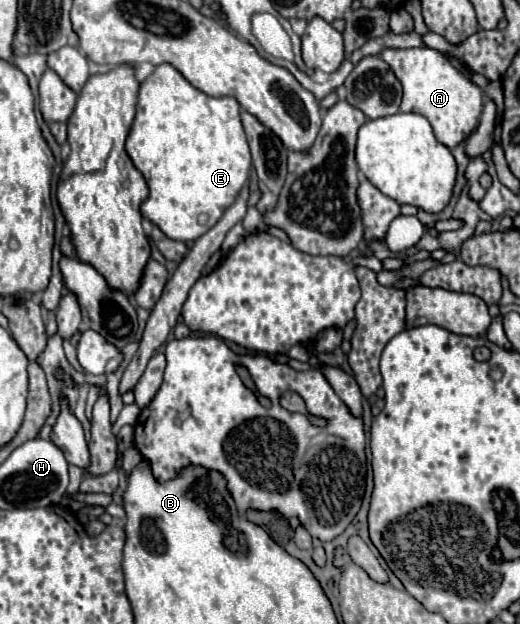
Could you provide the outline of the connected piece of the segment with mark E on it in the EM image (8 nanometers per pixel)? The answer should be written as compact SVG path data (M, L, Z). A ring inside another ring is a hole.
M157 65L155 71L141 83L137 115L127 135L127 155L147 181L149 197L141 205L143 217L155 223L169 239L195 241L209 231L223 211L235 201L245 185L251 167L251 153L245 131L239 119L239 103L233 97L209 97L195 89L173 65ZM199 215L207 215L207 223L199 223Z

